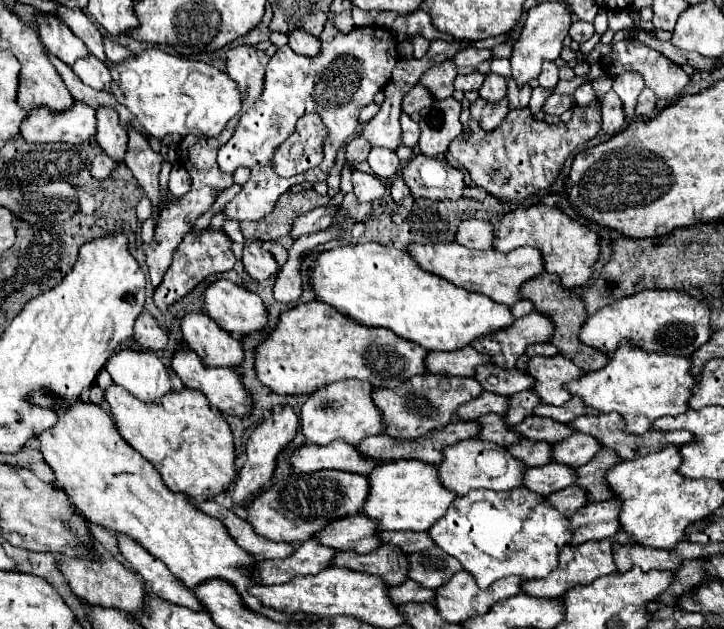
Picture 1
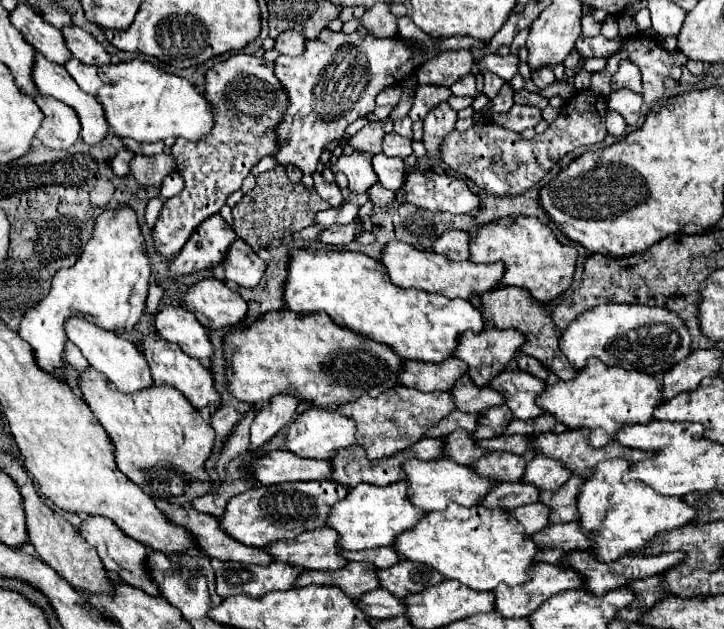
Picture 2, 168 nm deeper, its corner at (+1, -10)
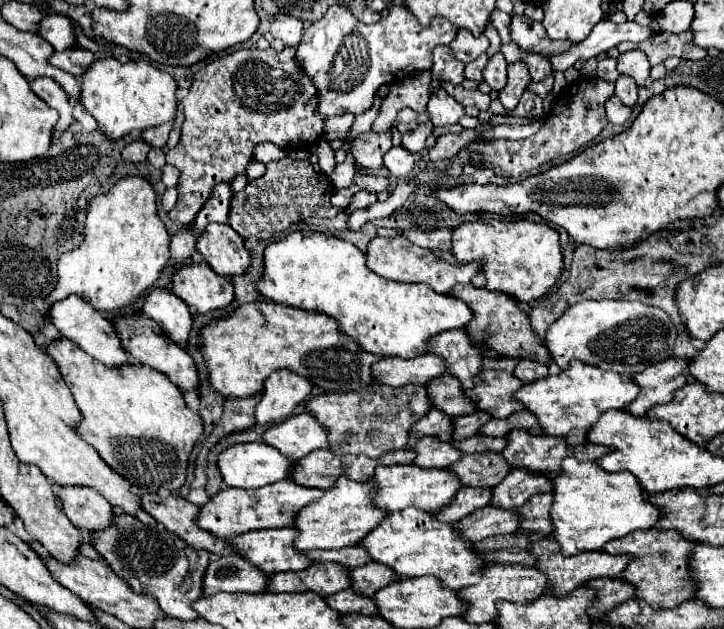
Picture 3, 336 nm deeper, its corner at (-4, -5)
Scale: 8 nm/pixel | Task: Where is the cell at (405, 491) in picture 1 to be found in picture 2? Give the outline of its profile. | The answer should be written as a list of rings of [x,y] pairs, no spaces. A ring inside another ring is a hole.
[[[393,482],[387,486],[373,486],[373,484],[357,484],[353,488],[347,490],[347,496],[343,500],[339,500],[337,504],[331,506],[329,514],[327,514],[327,528],[335,530],[339,534],[339,548],[343,550],[365,550],[365,548],[381,548],[381,546],[389,546],[393,544],[393,536],[399,536],[405,528],[417,524],[417,520],[423,516],[423,512],[419,508],[413,508],[413,504],[407,500],[405,496],[405,482]]]

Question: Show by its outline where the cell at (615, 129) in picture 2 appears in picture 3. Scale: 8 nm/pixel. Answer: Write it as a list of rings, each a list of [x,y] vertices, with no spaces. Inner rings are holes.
[[[616,95],[606,101],[606,115],[608,115],[610,123],[624,125],[630,119],[630,113],[632,113],[632,109],[626,107],[626,105],[622,105],[622,101]]]

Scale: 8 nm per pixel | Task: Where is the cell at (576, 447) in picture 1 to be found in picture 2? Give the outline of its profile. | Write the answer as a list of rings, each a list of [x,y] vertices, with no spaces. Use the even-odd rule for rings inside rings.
[[[537,456],[537,460],[529,460],[525,468],[525,476],[521,482],[533,484],[537,490],[555,490],[565,480],[569,480],[571,472],[565,472],[557,460],[545,460],[545,456]]]

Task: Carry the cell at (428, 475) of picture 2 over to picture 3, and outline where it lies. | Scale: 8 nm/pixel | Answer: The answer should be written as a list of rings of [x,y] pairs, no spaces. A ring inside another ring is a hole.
[[[382,465],[376,469],[376,475],[372,479],[378,485],[378,507],[386,511],[404,509],[408,505],[418,505],[424,511],[438,511],[442,507],[448,507],[454,501],[454,495],[462,489],[462,483],[458,483],[458,475],[454,475],[450,469],[422,469],[410,465]]]

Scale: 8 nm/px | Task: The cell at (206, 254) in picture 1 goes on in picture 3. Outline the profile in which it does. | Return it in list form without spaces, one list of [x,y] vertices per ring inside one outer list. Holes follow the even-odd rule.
[[[220,183],[218,187],[214,187],[212,199],[208,199],[208,203],[202,207],[198,217],[194,219],[194,229],[198,235],[202,235],[202,231],[206,231],[210,223],[216,223],[216,221],[228,223],[230,199],[232,199],[232,191],[228,183]]]

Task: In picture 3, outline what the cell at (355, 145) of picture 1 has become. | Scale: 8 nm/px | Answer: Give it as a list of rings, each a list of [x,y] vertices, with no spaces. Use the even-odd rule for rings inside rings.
[[[430,71],[414,73],[398,83],[390,85],[390,93],[386,95],[376,121],[372,123],[372,131],[390,131],[396,121],[396,113],[400,109],[411,108],[418,113],[426,111],[428,103],[428,87],[430,87]],[[418,75],[418,77],[416,77]]]

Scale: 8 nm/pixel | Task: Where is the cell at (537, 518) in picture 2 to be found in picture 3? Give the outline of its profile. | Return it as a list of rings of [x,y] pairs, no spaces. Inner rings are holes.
[[[484,507],[480,511],[474,511],[470,517],[464,517],[462,521],[454,523],[458,531],[462,531],[462,537],[468,541],[482,541],[492,535],[502,533],[516,533],[518,531],[518,513],[516,509],[500,509],[500,507]]]

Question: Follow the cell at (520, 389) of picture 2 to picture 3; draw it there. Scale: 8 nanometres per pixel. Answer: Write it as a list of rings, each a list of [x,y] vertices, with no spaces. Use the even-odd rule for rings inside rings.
[[[482,371],[474,377],[474,383],[478,393],[472,399],[478,401],[478,409],[490,411],[492,417],[504,419],[526,409],[512,397],[512,393],[524,385],[516,375],[508,371]]]

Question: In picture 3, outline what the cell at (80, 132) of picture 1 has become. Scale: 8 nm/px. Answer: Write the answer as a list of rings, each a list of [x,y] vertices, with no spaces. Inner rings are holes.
[[[46,77],[34,79],[30,83],[30,87],[40,99],[44,99],[52,109],[56,109],[60,113],[60,119],[58,119],[54,129],[56,131],[66,131],[72,125],[74,117],[72,117],[72,105],[70,105],[66,93],[62,91],[62,87],[54,79],[46,79]]]

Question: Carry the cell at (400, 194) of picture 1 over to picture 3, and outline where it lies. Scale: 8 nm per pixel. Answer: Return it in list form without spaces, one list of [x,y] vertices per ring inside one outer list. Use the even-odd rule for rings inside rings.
[[[354,175],[354,183],[370,193],[380,193],[380,191],[388,191],[390,189],[390,179],[388,177],[380,177],[380,175]]]

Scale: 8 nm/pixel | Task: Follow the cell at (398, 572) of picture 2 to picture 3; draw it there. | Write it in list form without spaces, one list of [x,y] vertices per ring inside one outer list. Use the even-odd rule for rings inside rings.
[[[368,563],[368,565],[356,567],[352,569],[350,577],[352,577],[352,589],[368,597],[372,597],[374,591],[378,591],[378,587],[386,587],[386,583],[392,583],[394,579],[398,579],[398,575],[394,575],[394,571],[386,571],[382,563]]]

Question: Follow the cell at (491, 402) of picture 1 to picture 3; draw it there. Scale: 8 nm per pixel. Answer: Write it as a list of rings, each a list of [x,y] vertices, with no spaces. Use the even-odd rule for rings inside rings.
[[[428,411],[428,415],[424,419],[420,419],[412,431],[414,433],[420,433],[420,435],[438,435],[440,439],[452,439],[452,433],[454,433],[454,417],[450,415],[442,415],[442,411]]]

